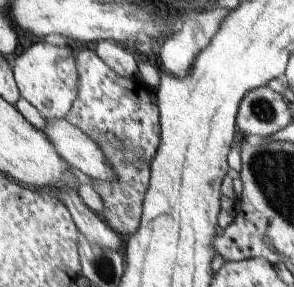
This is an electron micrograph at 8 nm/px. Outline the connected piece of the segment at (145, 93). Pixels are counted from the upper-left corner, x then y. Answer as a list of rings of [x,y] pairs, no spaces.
[[[84,49],[76,55],[76,65],[79,73],[79,92],[67,115],[68,121],[90,137],[114,133],[115,137],[130,146],[135,154],[150,162],[157,152],[161,134],[154,91],[148,89],[138,78],[135,81],[124,80],[90,49]]]

